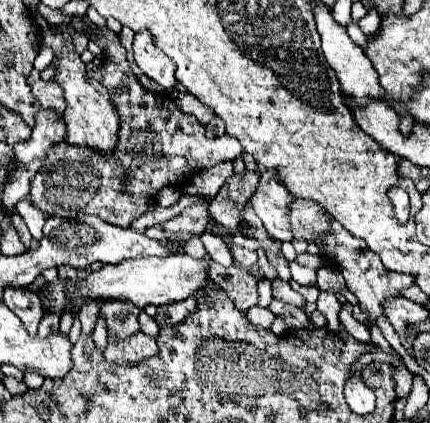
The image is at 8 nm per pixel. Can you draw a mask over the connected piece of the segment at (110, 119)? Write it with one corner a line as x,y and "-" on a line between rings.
45,33
43,41
53,47
55,57
61,55
61,61
57,65
55,81
63,87
65,93
65,121
67,121
67,143
71,145
85,145
89,149
95,149
95,153
103,153
103,157
109,157
111,151
115,151
117,139
119,139
119,113
115,111
115,105
109,97
109,91
105,89
103,83
91,81
85,71
85,63
79,59
75,53
69,35
59,35
59,33

